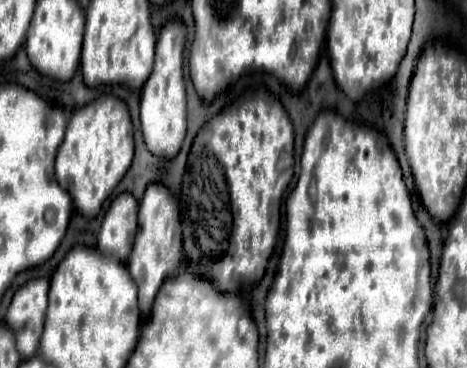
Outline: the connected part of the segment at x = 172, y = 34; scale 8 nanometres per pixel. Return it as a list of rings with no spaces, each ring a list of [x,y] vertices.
[[[171,22],[161,30],[155,46],[155,66],[141,92],[143,142],[153,156],[167,160],[179,154],[185,138],[187,96],[183,80],[183,44],[185,44],[185,28],[179,22]]]

